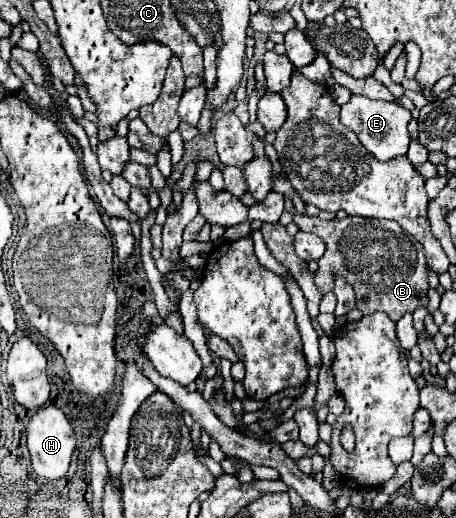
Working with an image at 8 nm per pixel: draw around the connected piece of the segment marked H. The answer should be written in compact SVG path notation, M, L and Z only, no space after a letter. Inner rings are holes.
M50 404L50 406L38 408L28 418L24 434L20 434L20 438L24 438L26 444L28 444L28 452L30 452L30 458L32 458L32 470L38 476L42 476L42 478L62 478L62 476L66 476L72 452L76 448L76 438L74 438L74 430L72 430L66 414L58 406Z

